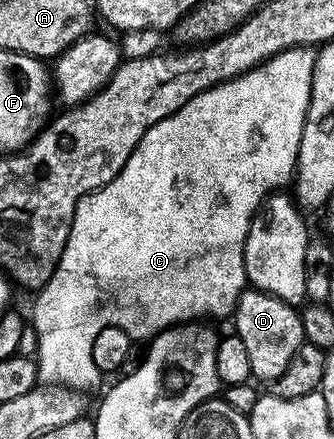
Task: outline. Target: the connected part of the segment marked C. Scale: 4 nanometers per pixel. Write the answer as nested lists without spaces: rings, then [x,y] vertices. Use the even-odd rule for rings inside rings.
[[[313,47],[309,48],[290,48],[287,52],[276,54],[270,60],[265,60],[263,64],[258,65],[251,72],[246,72],[242,76],[238,76],[234,80],[229,80],[223,84],[217,84],[215,88],[204,90],[200,94],[196,94],[196,98],[192,98],[184,106],[180,106],[180,110],[176,110],[176,114],[172,114],[168,118],[164,118],[160,122],[156,122],[156,126],[152,126],[145,134],[144,138],[140,138],[140,142],[136,146],[136,150],[132,150],[132,154],[128,158],[128,162],[124,162],[124,166],[120,170],[120,174],[116,178],[112,178],[112,182],[103,184],[101,188],[97,188],[94,192],[90,192],[83,200],[79,200],[76,206],[76,214],[72,218],[72,230],[68,234],[68,242],[64,246],[64,254],[60,254],[60,262],[56,266],[56,270],[52,274],[52,278],[48,278],[48,282],[37,293],[38,296],[34,300],[34,324],[32,320],[32,336],[38,339],[38,352],[36,351],[36,359],[38,361],[38,379],[43,385],[53,386],[55,388],[72,388],[75,391],[86,392],[90,384],[94,384],[100,379],[100,373],[96,362],[92,362],[92,342],[96,342],[96,334],[100,334],[100,330],[104,330],[108,326],[116,326],[120,330],[124,330],[135,341],[149,341],[158,335],[159,332],[165,332],[168,328],[173,328],[175,324],[183,322],[194,322],[199,318],[210,318],[206,316],[226,316],[233,317],[234,310],[238,306],[238,300],[242,297],[244,289],[247,287],[246,271],[244,270],[244,242],[248,238],[248,230],[250,223],[259,208],[266,201],[267,196],[271,195],[275,190],[282,190],[293,181],[294,170],[298,166],[298,151],[300,150],[300,138],[302,131],[306,125],[306,115],[308,114],[308,106],[310,105],[310,91],[312,90],[312,74],[314,73],[314,57],[316,55]]]

